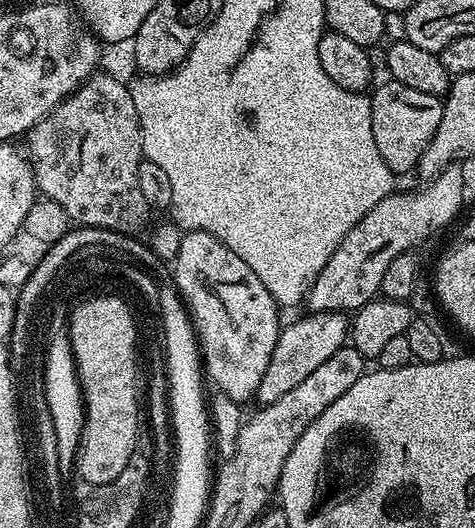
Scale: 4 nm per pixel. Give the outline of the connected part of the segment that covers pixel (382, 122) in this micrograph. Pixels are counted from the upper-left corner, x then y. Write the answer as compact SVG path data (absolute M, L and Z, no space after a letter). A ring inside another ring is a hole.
M389 79L387 83L377 83L376 93L371 93L370 96L374 146L378 146L378 154L382 154L382 162L386 162L389 170L400 174L419 165L424 151L438 130L438 122L442 122L444 101L439 96L422 94L422 90L402 86L397 80Z

